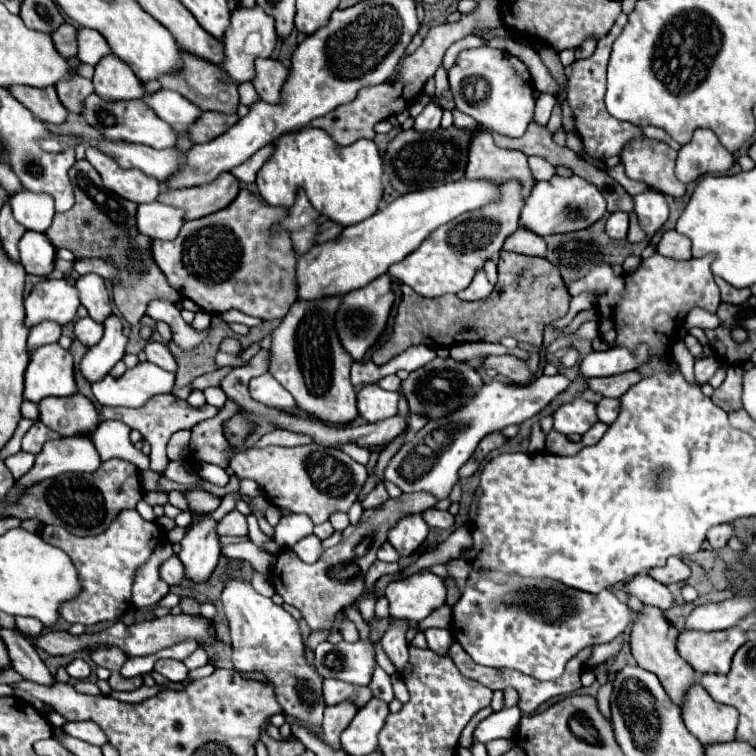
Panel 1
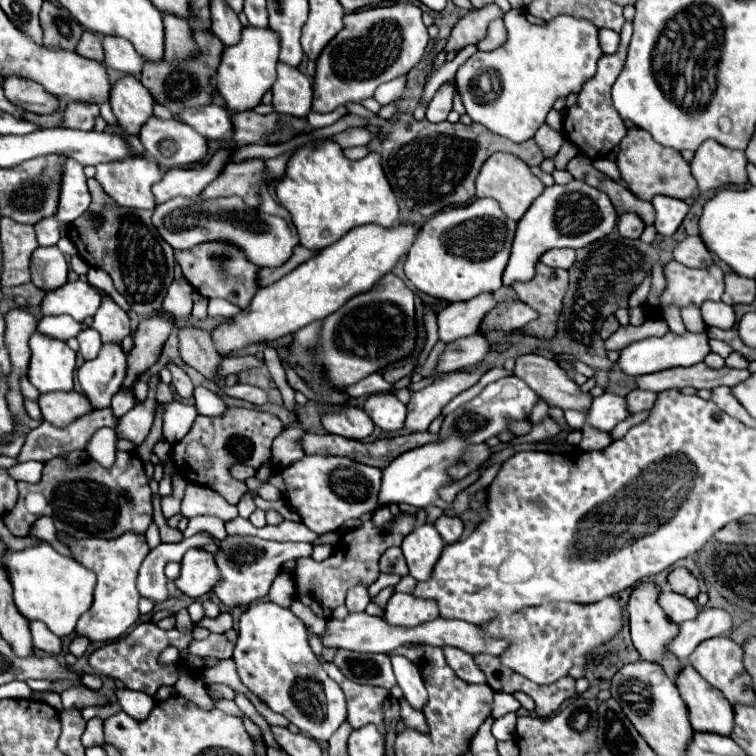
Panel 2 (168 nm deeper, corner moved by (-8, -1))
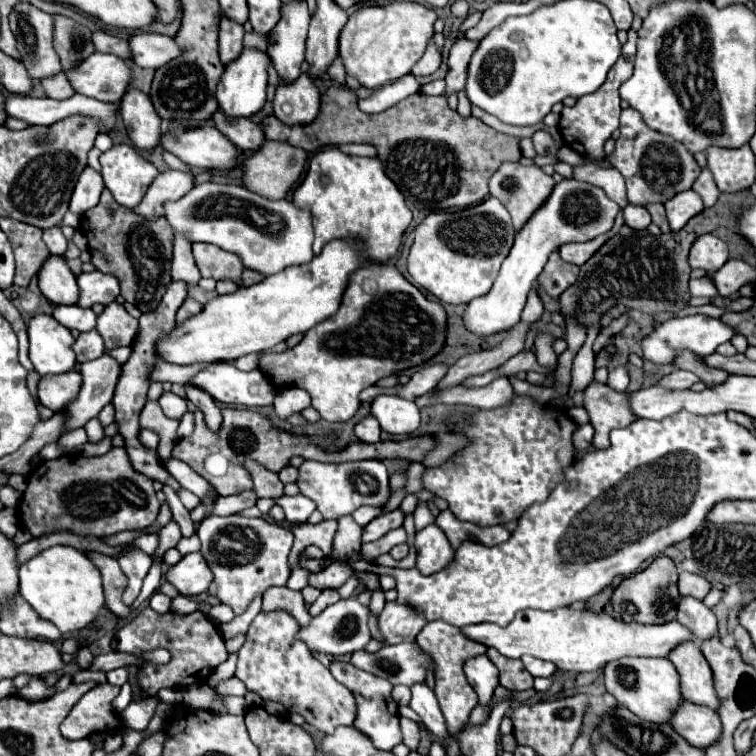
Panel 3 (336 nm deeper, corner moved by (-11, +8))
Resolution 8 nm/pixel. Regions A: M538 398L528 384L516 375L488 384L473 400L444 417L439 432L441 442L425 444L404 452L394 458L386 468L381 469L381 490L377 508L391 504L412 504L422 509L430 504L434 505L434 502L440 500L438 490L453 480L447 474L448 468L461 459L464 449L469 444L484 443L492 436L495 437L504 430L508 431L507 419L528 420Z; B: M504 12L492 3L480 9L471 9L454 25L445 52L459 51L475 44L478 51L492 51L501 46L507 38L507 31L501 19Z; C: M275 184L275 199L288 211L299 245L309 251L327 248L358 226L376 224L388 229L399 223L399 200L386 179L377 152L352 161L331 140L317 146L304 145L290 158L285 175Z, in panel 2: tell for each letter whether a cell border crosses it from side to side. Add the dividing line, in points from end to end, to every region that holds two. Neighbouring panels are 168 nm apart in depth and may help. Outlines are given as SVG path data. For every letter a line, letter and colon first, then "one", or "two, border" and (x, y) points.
A: one
B: two, border (500, 20), (495, 18), (487, 26), (483, 37), (475, 44)
C: one

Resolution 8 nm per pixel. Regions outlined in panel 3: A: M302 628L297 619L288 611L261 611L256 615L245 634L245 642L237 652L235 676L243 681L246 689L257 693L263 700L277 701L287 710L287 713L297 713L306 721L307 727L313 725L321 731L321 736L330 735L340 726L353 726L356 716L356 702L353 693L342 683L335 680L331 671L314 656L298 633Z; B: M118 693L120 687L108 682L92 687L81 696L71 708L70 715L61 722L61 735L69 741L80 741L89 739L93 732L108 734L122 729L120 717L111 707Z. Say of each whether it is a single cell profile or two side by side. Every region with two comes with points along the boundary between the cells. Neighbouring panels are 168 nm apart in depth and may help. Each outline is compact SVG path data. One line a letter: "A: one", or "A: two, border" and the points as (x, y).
A: one
B: one

